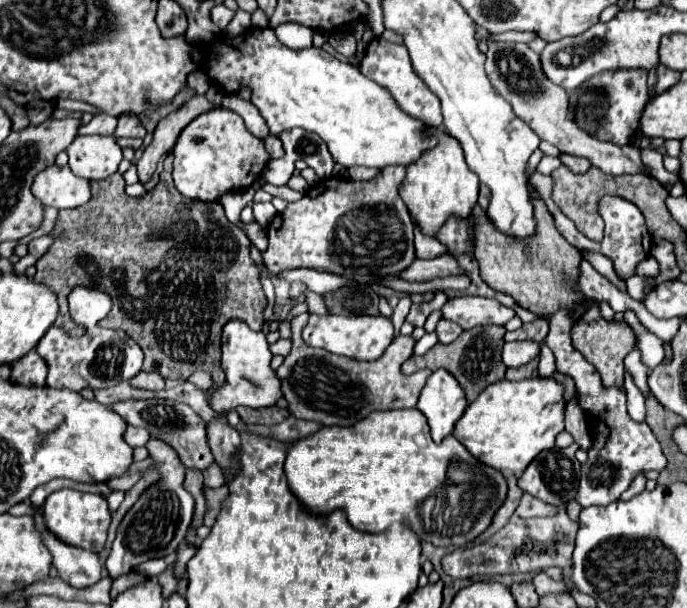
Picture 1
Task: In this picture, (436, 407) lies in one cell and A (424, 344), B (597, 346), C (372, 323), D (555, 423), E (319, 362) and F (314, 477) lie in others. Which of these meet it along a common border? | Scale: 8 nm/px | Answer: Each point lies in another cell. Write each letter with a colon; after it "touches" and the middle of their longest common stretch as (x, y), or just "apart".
A: apart
B: apart
C: apart
D: touches (459, 417)
E: touches (422, 388)
F: touches (429, 427)

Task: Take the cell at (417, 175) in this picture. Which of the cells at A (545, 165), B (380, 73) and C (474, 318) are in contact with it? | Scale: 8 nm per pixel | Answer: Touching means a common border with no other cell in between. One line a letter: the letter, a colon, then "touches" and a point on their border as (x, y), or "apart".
A: apart
B: touches (434, 126)
C: apart

